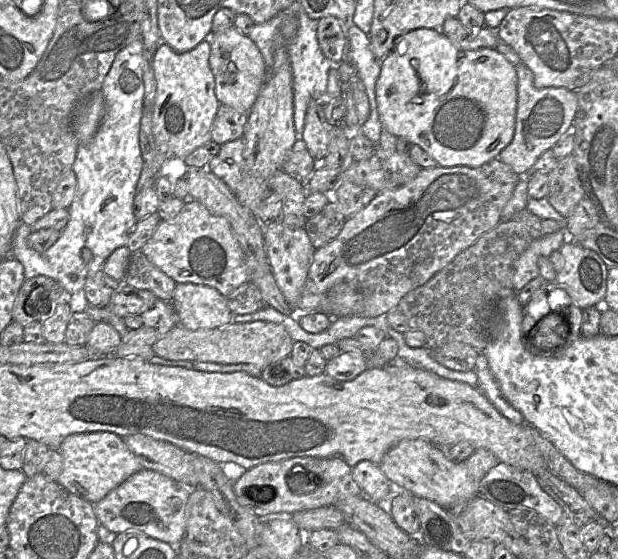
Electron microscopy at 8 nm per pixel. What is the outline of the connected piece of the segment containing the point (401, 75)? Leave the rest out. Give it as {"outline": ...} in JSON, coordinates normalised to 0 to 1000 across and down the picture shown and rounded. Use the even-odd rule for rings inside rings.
{"outline":[[[681,50],[668,54],[639,73],[634,91],[617,109],[617,125],[608,147],[608,182],[613,215],[620,231],[673,258],[689,270],[715,299],[757,297],[775,299],[804,283],[811,270],[828,252],[833,238],[838,179],[838,138],[835,120],[801,86],[748,89],[738,84],[712,54]]]}

